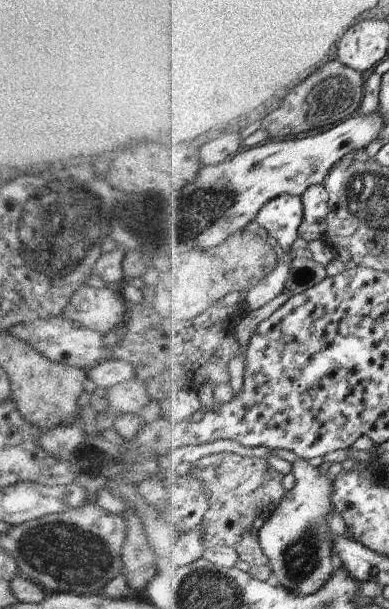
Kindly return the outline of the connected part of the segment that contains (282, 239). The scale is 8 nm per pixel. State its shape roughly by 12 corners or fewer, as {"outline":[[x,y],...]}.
{"outline":[[285,194],[257,221],[291,251],[305,221],[303,196]]}

